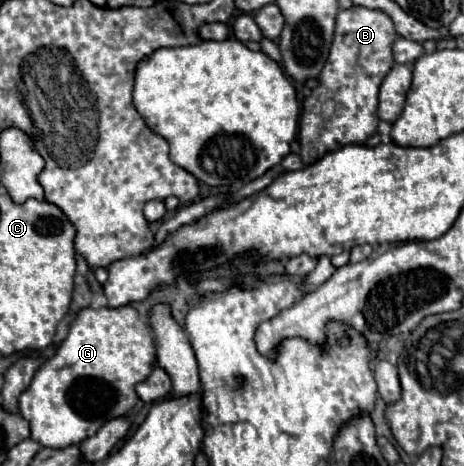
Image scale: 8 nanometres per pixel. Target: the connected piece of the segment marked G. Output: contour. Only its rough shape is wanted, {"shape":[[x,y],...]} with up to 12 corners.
{"shape":[[133,306],[81,308],[19,396],[41,446],[133,408],[153,330]]}

